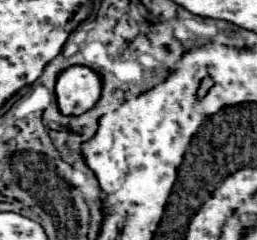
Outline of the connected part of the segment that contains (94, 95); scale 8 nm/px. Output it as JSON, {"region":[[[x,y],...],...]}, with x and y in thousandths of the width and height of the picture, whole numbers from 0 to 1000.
{"region":[[[284,271],[222,321],[214,388],[237,479],[315,479],[377,429],[393,396],[393,329],[362,288]]]}

